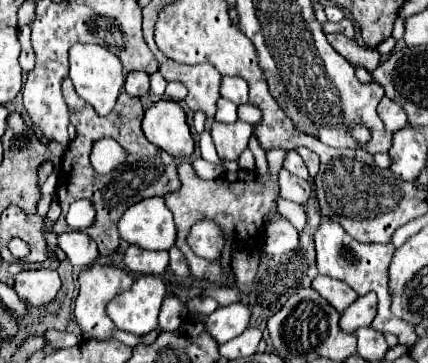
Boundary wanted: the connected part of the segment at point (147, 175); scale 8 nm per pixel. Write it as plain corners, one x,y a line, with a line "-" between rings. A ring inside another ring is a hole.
68,77
62,83
62,93
64,93
64,101
66,101
66,105
70,109
70,123
76,125
78,135
76,135
74,141
70,141
70,145
66,147
64,159
62,159
64,175
58,177
58,201
60,201
60,207
62,207
62,215
54,223
52,231
56,231
56,233
70,231
72,227
68,227
68,223
66,223
66,213
68,213
70,203
78,201
78,199
88,199
88,201
92,201
92,205
96,209
96,219
94,219
94,223
90,227
86,227
86,233
98,243
98,251
102,255
112,255
118,249
118,243
120,243
118,225
116,225
118,217
130,205
138,203
140,199
154,197
154,195
164,197
166,193
172,193
172,191
176,191
180,187
178,173
176,173
176,161
168,153
162,153
156,145
152,145
144,137
144,133
140,129
140,121
142,121
142,115
144,115
140,99
130,97
126,91
122,91
118,101
116,101
116,107
112,109
112,113
106,115
106,117
100,117
92,109
92,105
88,105
84,99
80,99
76,95
76,91
72,87
72,81
-
102,137
116,139
128,151
124,171
120,171
116,175
100,177
92,169
88,155
90,155
92,143
102,139

